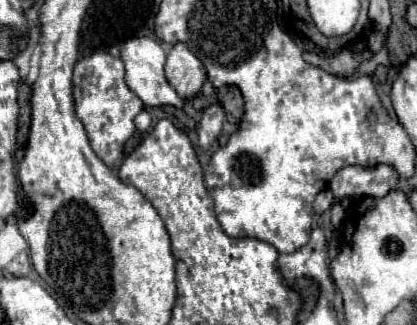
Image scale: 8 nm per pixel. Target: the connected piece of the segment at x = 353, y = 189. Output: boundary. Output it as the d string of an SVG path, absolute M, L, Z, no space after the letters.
M345 166L329 182L329 190L337 200L345 196L381 198L399 182L399 172L393 166Z

